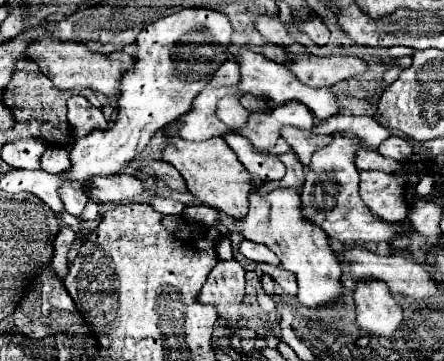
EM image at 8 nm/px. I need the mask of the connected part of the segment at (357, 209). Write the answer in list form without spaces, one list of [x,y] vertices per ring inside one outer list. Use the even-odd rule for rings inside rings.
[[[335,131],[333,141],[313,153],[305,185],[301,191],[303,215],[323,231],[339,239],[341,243],[355,241],[391,241],[409,233],[409,221],[389,223],[371,213],[371,209],[359,197],[359,171],[355,167],[355,157],[359,149],[359,137],[353,131]]]

